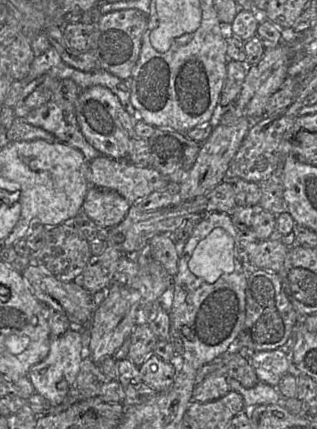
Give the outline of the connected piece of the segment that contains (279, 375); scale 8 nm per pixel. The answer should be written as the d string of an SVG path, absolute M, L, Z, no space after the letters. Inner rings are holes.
M282 349L250 352L247 356L259 380L274 387L288 372L296 377L300 374Z

